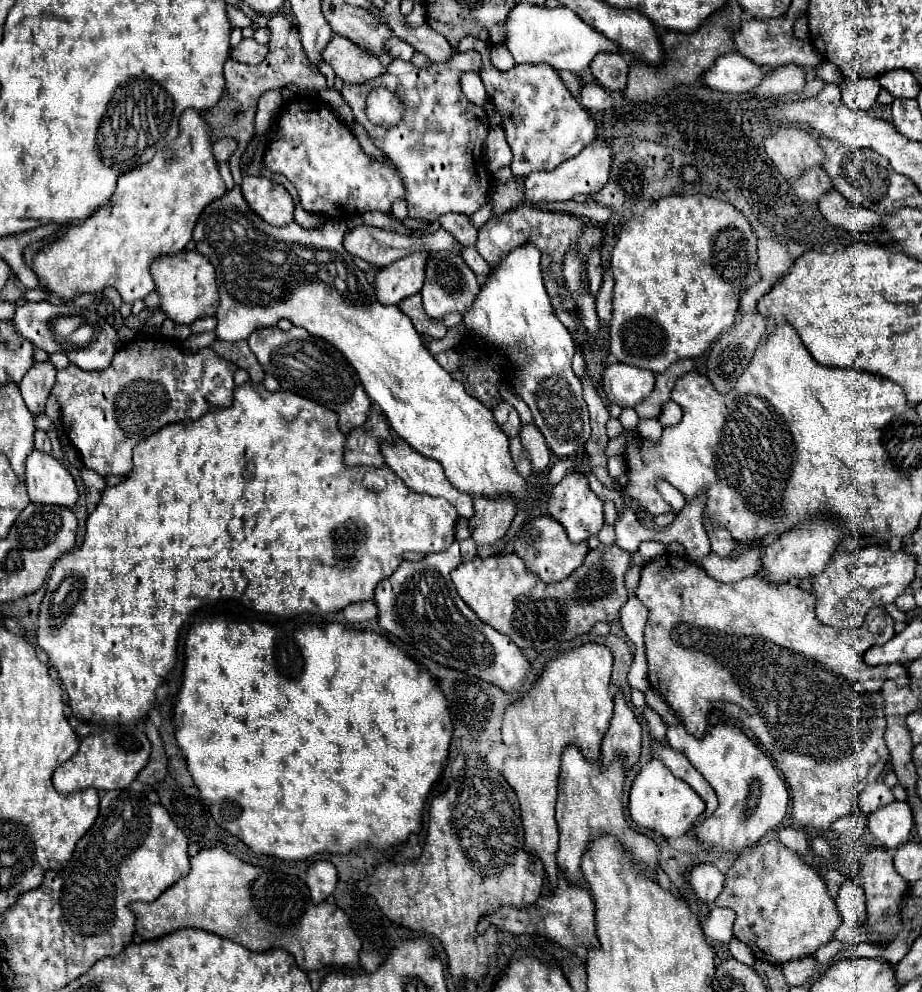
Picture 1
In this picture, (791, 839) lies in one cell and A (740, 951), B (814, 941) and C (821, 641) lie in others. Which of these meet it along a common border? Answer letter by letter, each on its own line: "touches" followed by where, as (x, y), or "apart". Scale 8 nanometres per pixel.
A: apart
B: touches (789, 849)
C: touches (798, 827)

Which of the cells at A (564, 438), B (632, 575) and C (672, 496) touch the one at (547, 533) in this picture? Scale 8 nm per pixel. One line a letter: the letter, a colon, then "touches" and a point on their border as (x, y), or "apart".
A: apart
B: apart
C: apart

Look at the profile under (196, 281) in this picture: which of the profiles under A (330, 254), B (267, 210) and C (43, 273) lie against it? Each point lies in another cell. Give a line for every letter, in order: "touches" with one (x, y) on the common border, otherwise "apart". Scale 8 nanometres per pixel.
A: touches (214, 277)
B: apart
C: touches (157, 258)

